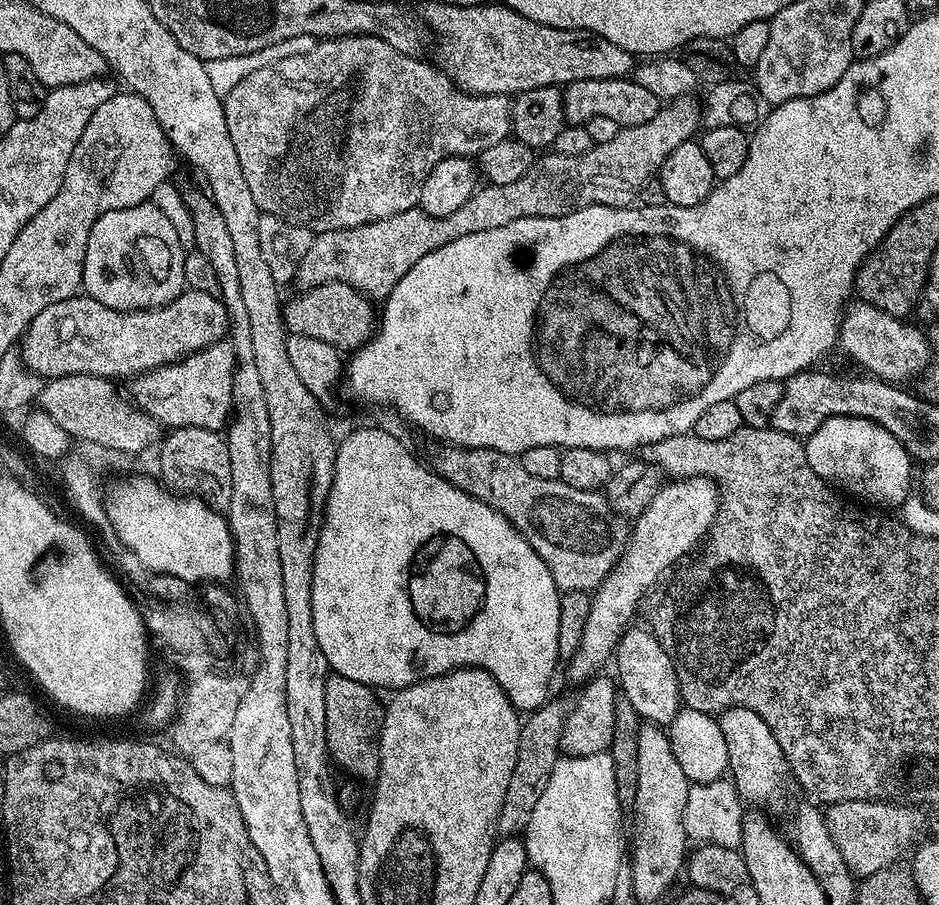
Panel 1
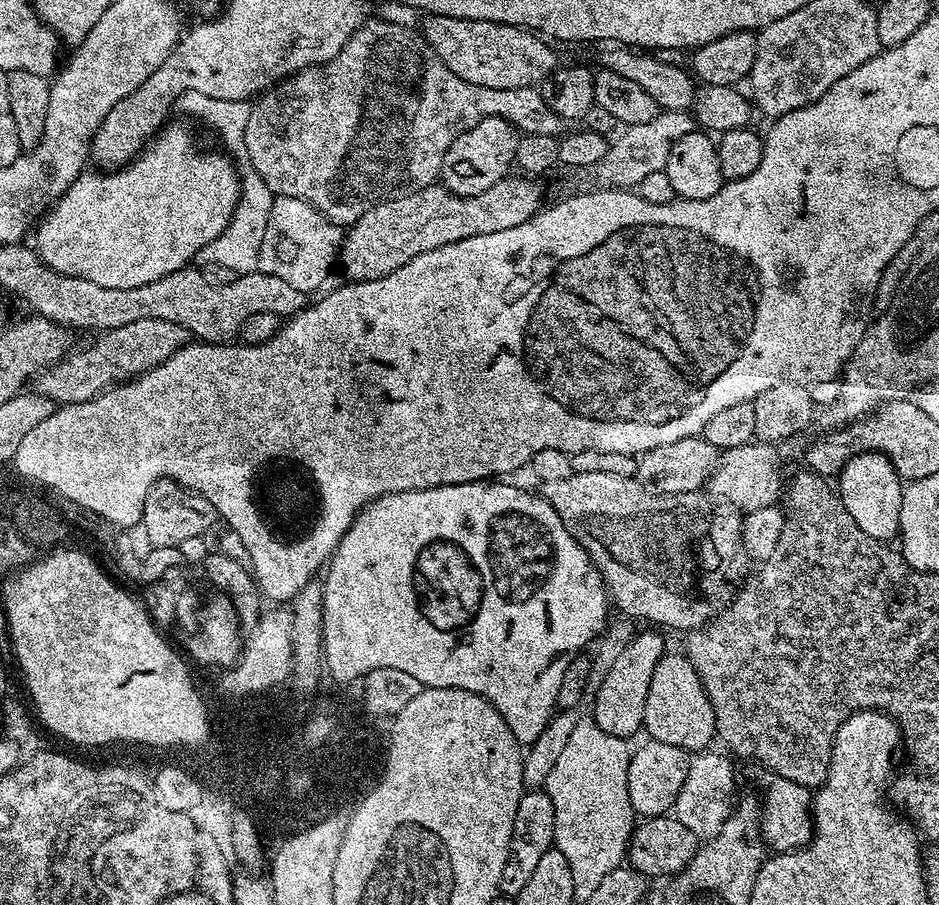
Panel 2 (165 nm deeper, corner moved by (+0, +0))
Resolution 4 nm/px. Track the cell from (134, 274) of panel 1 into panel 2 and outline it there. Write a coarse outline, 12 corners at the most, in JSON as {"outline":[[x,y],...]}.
{"outline":[[165,123],[81,172],[34,232],[118,290],[189,267],[240,196],[232,157]]}

